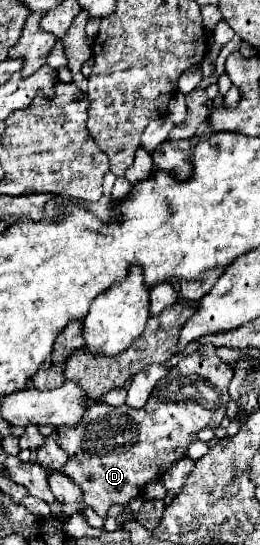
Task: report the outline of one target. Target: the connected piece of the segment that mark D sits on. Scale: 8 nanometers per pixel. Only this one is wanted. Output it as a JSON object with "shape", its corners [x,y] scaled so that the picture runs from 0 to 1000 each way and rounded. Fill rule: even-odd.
{"shape":[[[781,633],[773,644],[735,648],[727,655],[696,659],[696,670],[665,673],[642,692],[627,692],[558,747],[496,750],[481,743],[427,747],[412,739],[358,739],[335,758],[319,761],[304,783],[227,783],[219,787],[219,813],[235,824],[265,831],[265,846],[250,853],[250,872],[273,875],[327,905],[319,919],[350,930],[373,945],[412,949],[412,938],[435,923],[496,923],[512,912],[550,905],[550,894],[612,879],[665,846],[712,839],[727,813],[758,806],[758,794],[788,783],[835,787],[865,765],[865,750],[881,743],[881,703],[896,695],[896,673],[827,648],[819,633]]]}

